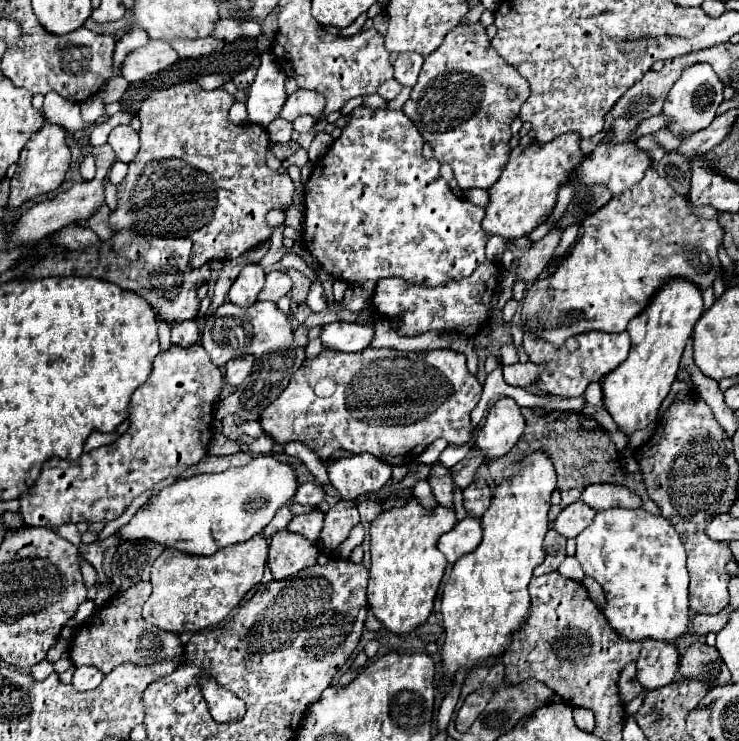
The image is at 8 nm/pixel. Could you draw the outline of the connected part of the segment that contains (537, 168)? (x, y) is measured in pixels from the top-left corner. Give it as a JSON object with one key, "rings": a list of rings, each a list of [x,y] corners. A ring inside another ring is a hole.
{"rings":[[[563,134],[547,144],[531,142],[511,150],[511,156],[499,176],[499,180],[487,190],[489,204],[481,222],[485,234],[497,234],[503,238],[527,236],[537,224],[541,224],[557,202],[557,188],[567,180],[567,174],[583,160],[577,134]]]}

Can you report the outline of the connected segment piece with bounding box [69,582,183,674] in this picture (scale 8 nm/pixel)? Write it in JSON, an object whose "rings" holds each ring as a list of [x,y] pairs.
{"rings":[[[137,582],[127,590],[115,592],[99,610],[93,614],[93,620],[79,626],[77,634],[71,640],[69,658],[75,666],[95,666],[103,674],[109,674],[115,666],[123,662],[147,666],[157,664],[159,660],[173,660],[183,654],[183,644],[177,634],[163,632],[155,628],[141,616],[141,608],[151,594],[149,582]]]}

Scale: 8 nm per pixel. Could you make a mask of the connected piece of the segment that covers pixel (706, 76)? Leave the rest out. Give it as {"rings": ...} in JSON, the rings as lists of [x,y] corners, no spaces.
{"rings":[[[691,64],[687,66],[681,76],[677,78],[677,82],[673,84],[673,88],[669,90],[665,104],[663,104],[663,112],[671,118],[669,128],[675,134],[687,134],[687,132],[697,132],[701,128],[707,128],[717,112],[717,106],[723,100],[723,84],[719,80],[719,76],[715,76],[713,68],[709,64]]]}

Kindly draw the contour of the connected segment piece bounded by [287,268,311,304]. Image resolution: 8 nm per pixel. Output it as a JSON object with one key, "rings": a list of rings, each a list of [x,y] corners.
{"rings":[[[293,268],[287,270],[287,274],[289,274],[291,280],[293,280],[293,288],[291,288],[291,298],[293,298],[293,302],[303,304],[305,298],[307,298],[307,292],[309,292],[309,284],[311,284],[311,280],[305,278],[299,270],[293,270]]]}

